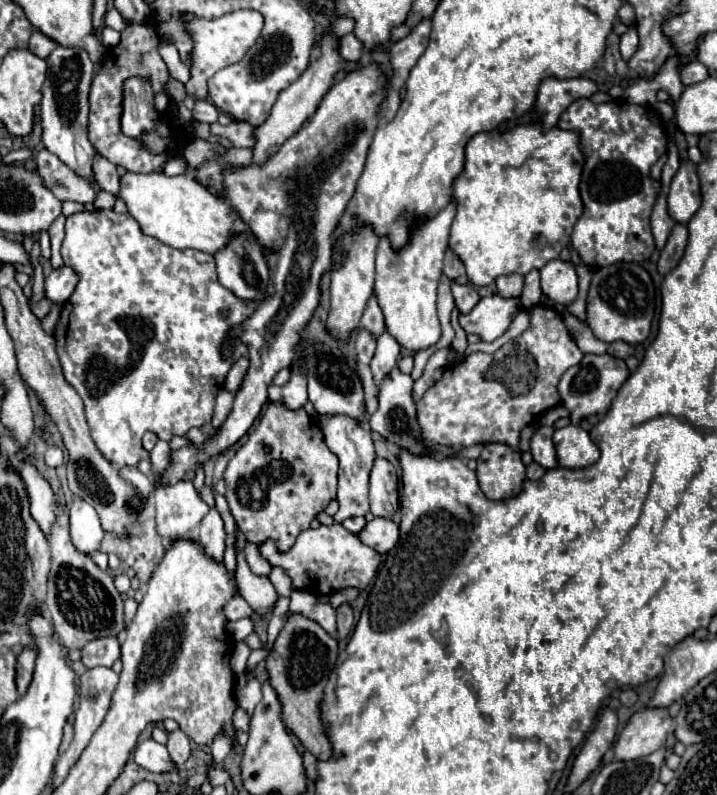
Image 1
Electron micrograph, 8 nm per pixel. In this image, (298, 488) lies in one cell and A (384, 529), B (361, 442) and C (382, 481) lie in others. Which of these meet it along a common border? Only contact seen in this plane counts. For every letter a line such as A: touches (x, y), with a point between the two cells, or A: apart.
A: apart
B: touches (331, 452)
C: apart

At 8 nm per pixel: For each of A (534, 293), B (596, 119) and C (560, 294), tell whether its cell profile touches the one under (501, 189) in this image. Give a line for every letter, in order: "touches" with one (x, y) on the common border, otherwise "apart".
A: touches (531, 269)
B: touches (580, 176)
C: touches (547, 262)

